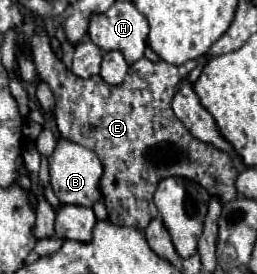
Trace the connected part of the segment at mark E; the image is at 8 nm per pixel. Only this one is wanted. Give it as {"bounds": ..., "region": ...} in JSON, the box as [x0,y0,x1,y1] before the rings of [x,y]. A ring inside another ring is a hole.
{"bounds":[31,31,237,231],"region":[[[47,31],[33,33],[31,53],[39,79],[45,81],[55,95],[58,133],[63,139],[93,149],[103,163],[99,191],[107,205],[109,219],[115,225],[127,225],[143,231],[147,223],[157,217],[157,211],[153,209],[153,193],[159,181],[167,177],[197,181],[211,195],[219,197],[221,203],[237,199],[237,169],[233,167],[231,155],[215,149],[211,143],[195,139],[171,109],[175,87],[179,79],[189,75],[195,61],[175,67],[165,61],[149,61],[143,57],[129,67],[123,83],[109,85],[101,75],[93,75],[89,79],[73,75],[51,47]]]}

